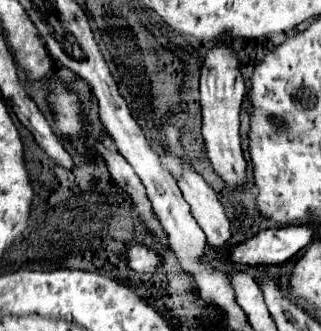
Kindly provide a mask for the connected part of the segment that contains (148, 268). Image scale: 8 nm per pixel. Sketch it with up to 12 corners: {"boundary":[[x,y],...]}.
{"boundary":[[145,244],[127,248],[127,266],[155,274],[163,264],[157,250]]}

